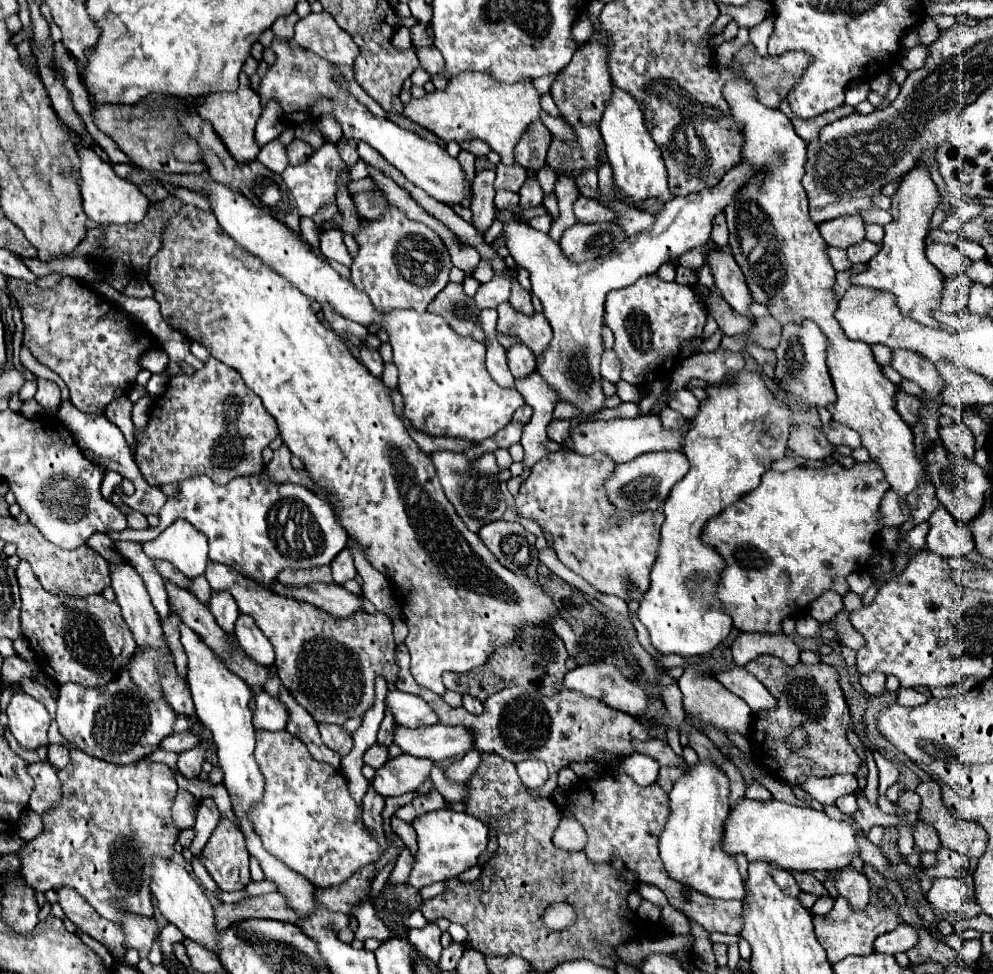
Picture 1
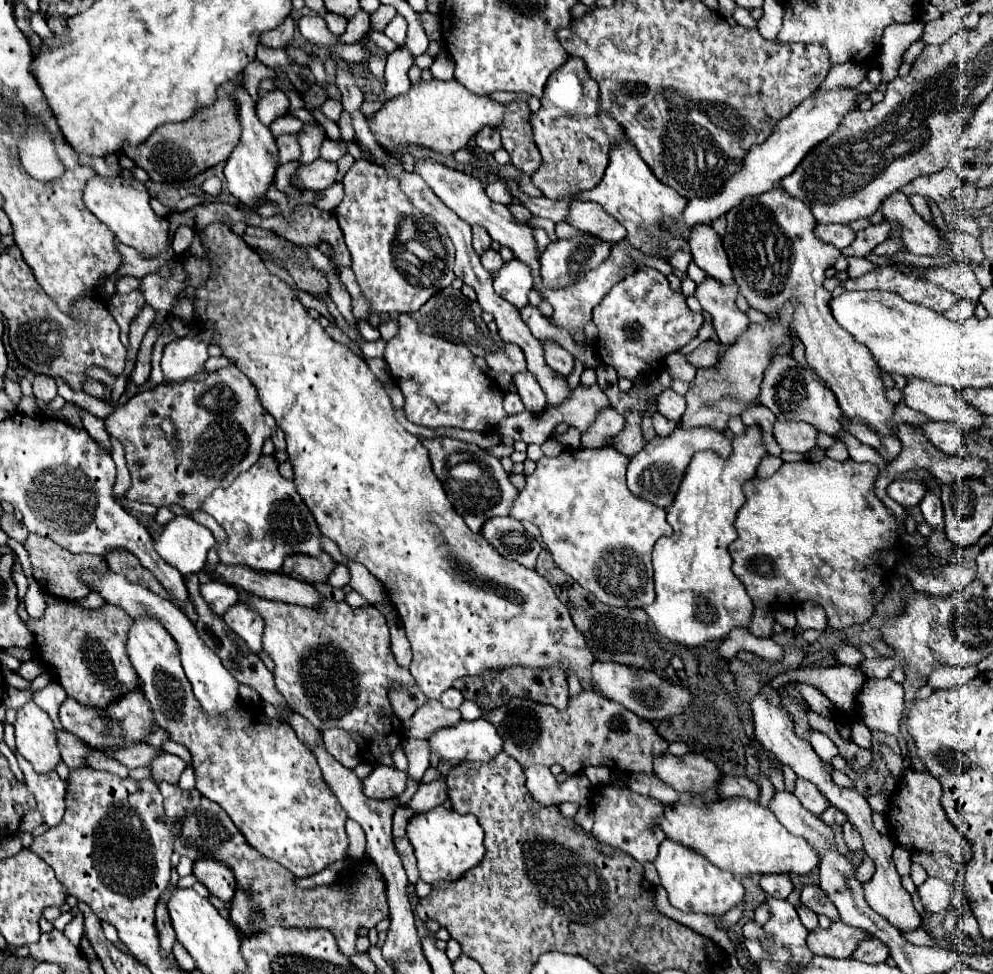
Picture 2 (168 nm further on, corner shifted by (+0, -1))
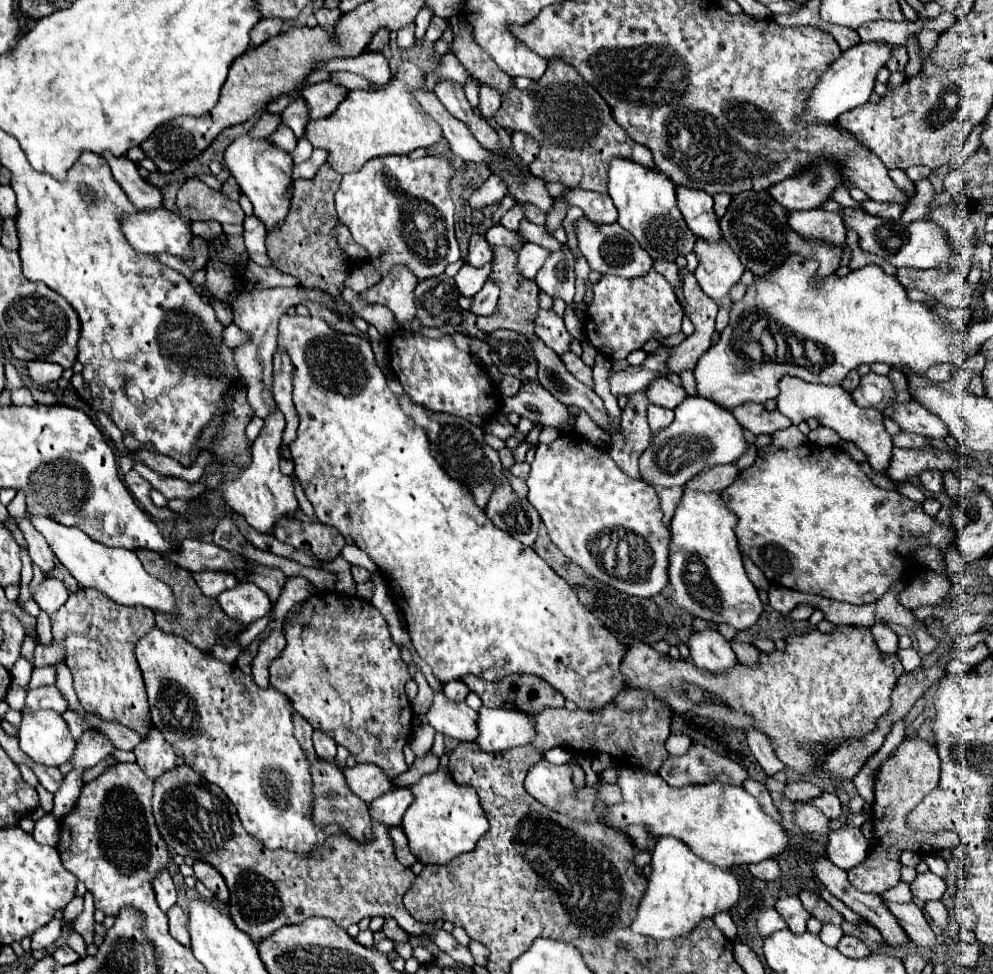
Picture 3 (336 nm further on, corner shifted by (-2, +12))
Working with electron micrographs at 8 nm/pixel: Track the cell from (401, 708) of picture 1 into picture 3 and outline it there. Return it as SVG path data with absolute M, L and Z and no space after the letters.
M441 689L433 691L433 703L425 717L435 731L447 737L459 741L473 741L477 737L477 711L467 707L467 703L447 699Z

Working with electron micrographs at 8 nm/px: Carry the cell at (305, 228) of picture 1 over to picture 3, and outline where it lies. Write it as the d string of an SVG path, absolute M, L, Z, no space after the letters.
M281 123L281 127L279 127L273 135L269 135L269 137L271 137L271 141L273 141L275 145L279 145L279 147L285 149L285 151L295 151L295 149L297 149L297 139L295 139L293 131L287 129L287 125L283 125L283 123Z

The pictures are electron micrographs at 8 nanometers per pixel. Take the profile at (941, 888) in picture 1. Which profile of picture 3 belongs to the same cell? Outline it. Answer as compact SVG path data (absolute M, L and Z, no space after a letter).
M927 871L923 875L917 875L915 881L911 883L911 891L915 897L929 901L929 899L941 899L945 893L945 881L937 877L935 873Z

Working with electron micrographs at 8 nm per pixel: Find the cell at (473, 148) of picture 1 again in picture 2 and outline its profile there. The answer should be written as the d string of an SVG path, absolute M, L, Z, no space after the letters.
M481 128L481 132L477 132L475 136L477 140L477 146L485 152L495 152L497 148L501 148L501 138L499 138L499 130L497 128Z

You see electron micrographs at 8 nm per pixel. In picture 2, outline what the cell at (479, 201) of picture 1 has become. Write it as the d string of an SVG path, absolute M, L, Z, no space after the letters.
M473 226L473 248L477 252L477 256L481 256L489 246L491 246L491 236L485 232L485 228L481 226Z

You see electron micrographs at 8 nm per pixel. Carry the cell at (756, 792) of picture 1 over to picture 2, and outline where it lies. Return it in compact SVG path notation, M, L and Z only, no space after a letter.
M761 778L759 788L761 788L761 802L759 804L761 806L767 806L769 800L771 800L771 796L773 796L773 792L775 792L775 788L773 788L773 784L767 778Z

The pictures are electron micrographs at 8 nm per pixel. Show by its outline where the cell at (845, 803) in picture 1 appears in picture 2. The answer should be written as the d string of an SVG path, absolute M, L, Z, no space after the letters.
M829 806L819 818L821 818L825 824L837 824L837 826L845 824L845 816L841 816L841 812L837 812L837 808L833 808L833 806Z

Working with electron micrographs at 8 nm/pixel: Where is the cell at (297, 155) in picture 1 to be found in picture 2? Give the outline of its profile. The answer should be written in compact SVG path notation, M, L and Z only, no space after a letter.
M305 124L299 132L299 144L301 144L301 164L309 164L319 158L321 142L325 140L325 130L317 124Z

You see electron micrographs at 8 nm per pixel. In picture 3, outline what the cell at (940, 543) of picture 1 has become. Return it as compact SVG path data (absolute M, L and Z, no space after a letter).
M923 471L919 475L921 479L921 485L931 491L931 493L945 493L945 487L943 487L943 475L941 471Z

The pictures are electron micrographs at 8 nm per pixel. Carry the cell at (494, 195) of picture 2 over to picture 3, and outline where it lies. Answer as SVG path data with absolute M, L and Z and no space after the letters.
M491 175L473 195L471 195L471 207L473 209L481 209L485 205L493 205L499 203L503 197L507 195L507 185L503 183L501 177Z

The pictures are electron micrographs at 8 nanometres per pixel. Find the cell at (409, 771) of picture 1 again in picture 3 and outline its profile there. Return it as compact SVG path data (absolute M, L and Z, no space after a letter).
M369 763L347 769L345 779L349 789L365 803L371 803L373 799L377 799L379 795L387 793L393 787L391 779L387 779L387 775L383 775L383 771L377 765L369 765Z

